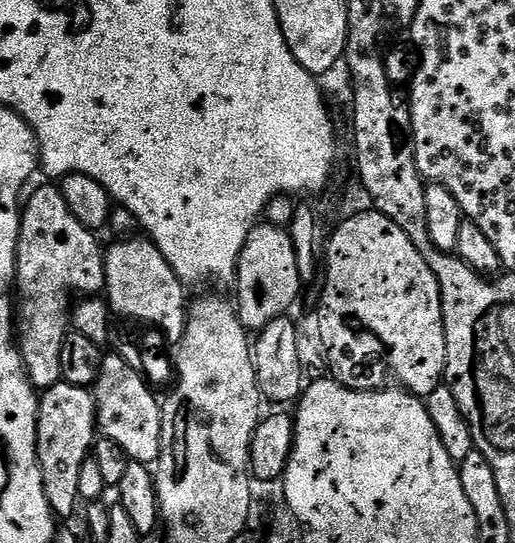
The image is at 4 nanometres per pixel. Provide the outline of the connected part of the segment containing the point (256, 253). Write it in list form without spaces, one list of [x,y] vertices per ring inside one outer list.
[[[267,224],[253,226],[250,236],[246,236],[246,244],[236,265],[234,289],[236,314],[249,332],[258,332],[266,328],[270,320],[278,320],[289,313],[288,309],[295,304],[300,294],[302,283],[294,256],[294,245],[285,227]]]

